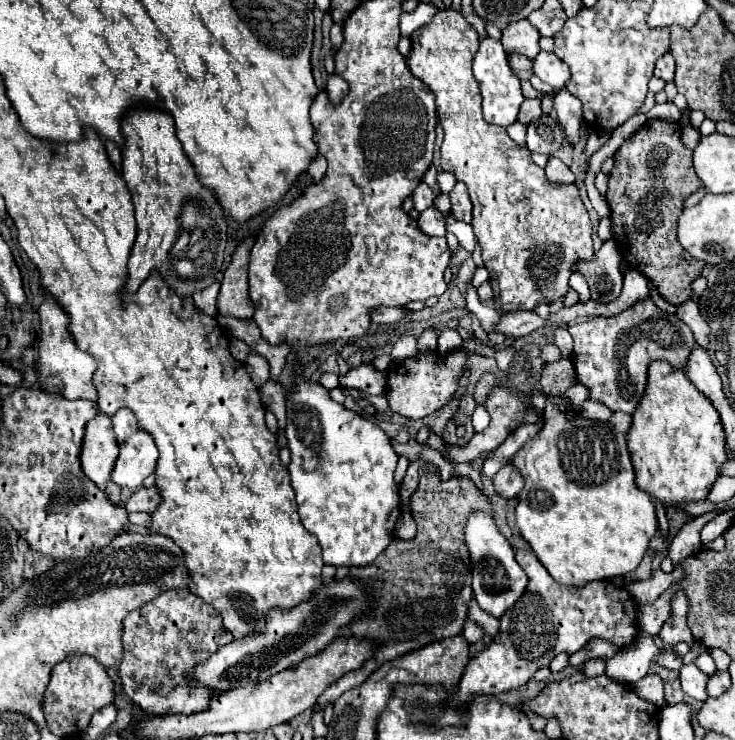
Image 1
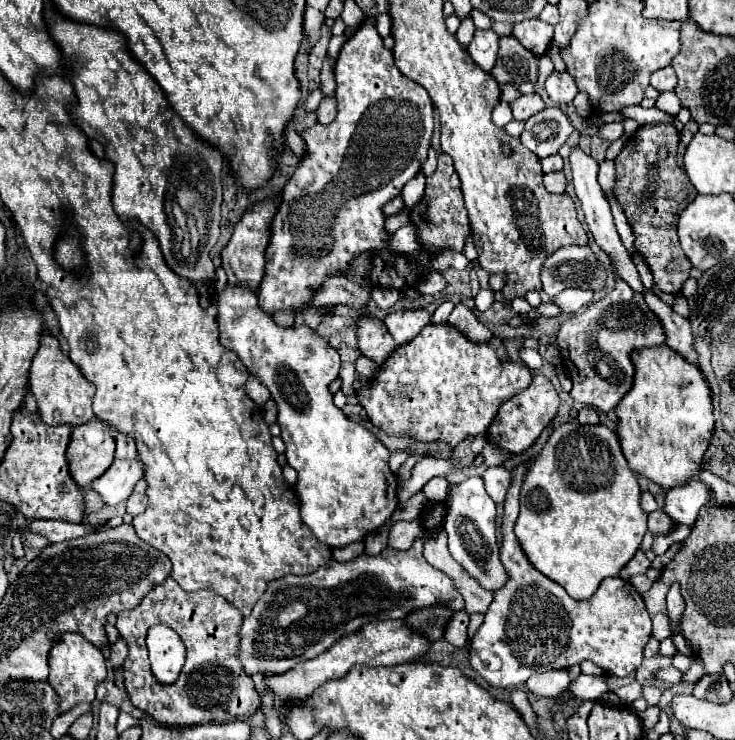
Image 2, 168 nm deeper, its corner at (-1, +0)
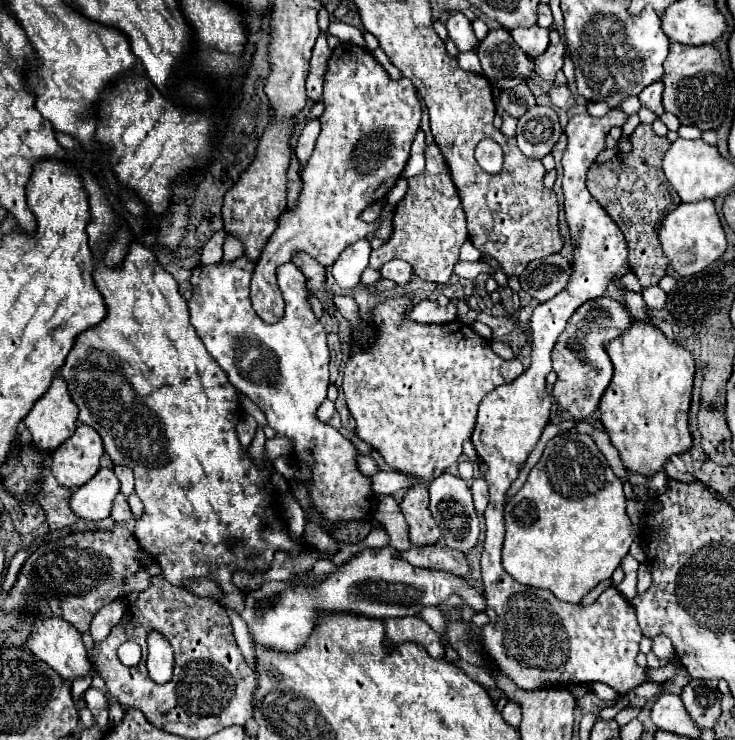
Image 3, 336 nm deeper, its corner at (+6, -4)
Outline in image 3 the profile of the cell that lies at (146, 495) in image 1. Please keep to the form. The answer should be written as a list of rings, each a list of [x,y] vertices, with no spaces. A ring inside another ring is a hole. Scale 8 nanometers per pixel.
[[[118,494],[116,500],[114,500],[114,506],[112,506],[112,518],[114,518],[116,522],[126,522],[126,520],[132,518],[132,510],[130,510],[130,506],[128,506],[124,494]]]

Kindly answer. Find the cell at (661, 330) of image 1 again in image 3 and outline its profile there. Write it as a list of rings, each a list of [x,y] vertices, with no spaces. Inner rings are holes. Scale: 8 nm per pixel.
[[[600,296],[596,300],[588,300],[586,304],[582,304],[568,320],[564,332],[558,336],[552,350],[552,366],[554,372],[558,374],[558,382],[554,384],[552,396],[576,420],[584,420],[592,416],[606,388],[610,386],[614,368],[604,344],[622,336],[630,326],[632,326],[632,316],[628,314],[626,306],[614,298]]]

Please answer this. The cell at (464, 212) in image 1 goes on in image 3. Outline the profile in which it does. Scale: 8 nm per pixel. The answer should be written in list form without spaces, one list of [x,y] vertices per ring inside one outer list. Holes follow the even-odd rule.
[[[436,144],[426,148],[426,170],[420,176],[408,178],[408,192],[394,210],[394,232],[390,240],[372,252],[370,268],[380,270],[388,260],[400,258],[412,264],[414,274],[422,280],[448,284],[452,268],[458,262],[460,246],[468,240],[464,210],[458,192],[450,180],[448,166]]]

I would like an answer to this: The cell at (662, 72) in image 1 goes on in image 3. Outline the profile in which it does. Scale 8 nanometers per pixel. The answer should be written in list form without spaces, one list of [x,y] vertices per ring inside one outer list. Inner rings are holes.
[[[658,80],[658,82],[652,82],[648,88],[644,88],[644,92],[640,92],[640,102],[642,106],[654,110],[658,116],[664,114],[664,108],[662,108],[662,92],[664,92],[664,82]]]

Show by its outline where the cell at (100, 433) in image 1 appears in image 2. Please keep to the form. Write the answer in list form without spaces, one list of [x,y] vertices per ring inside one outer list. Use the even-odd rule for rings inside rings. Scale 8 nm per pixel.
[[[93,420],[73,428],[67,464],[73,480],[79,486],[89,486],[99,478],[115,458],[115,438],[107,422]]]

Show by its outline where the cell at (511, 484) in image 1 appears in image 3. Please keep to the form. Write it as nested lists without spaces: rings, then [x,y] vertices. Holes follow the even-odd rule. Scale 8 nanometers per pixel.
[[[474,478],[472,482],[472,496],[474,496],[474,506],[476,512],[482,514],[488,506],[488,482],[484,478]]]

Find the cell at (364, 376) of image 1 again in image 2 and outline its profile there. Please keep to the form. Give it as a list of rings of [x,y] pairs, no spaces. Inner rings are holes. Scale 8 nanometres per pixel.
[[[361,356],[357,362],[355,362],[355,368],[357,368],[357,372],[361,374],[361,378],[363,380],[371,380],[371,376],[377,372],[377,364],[373,364],[369,358],[365,358],[365,356]]]

